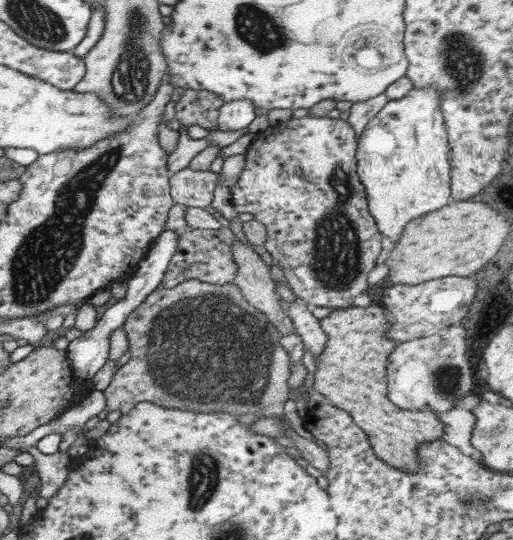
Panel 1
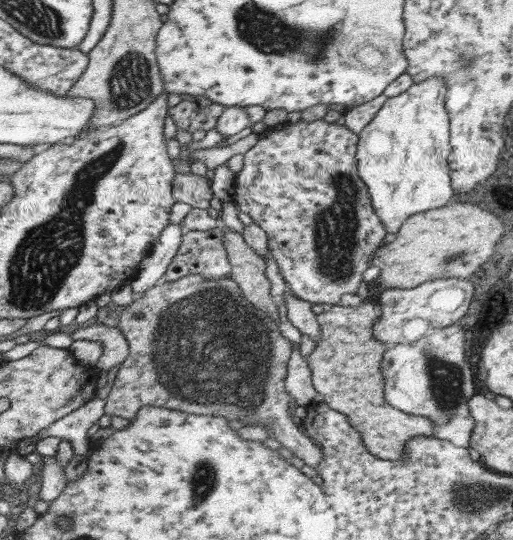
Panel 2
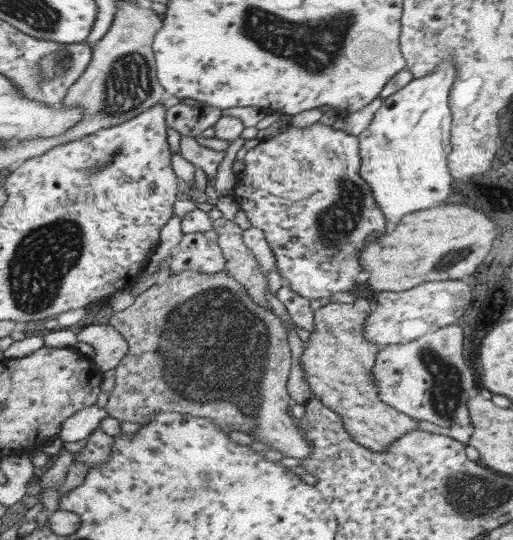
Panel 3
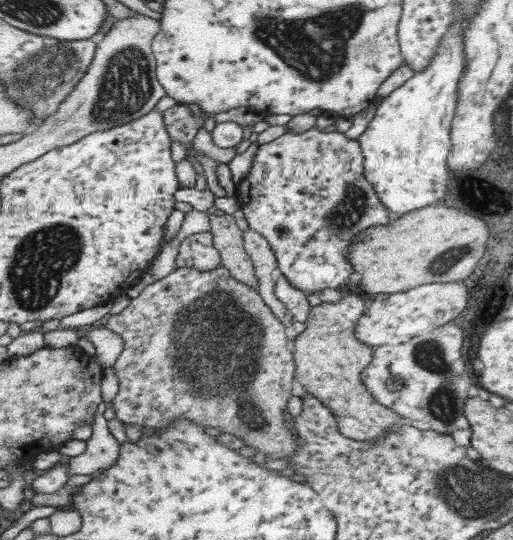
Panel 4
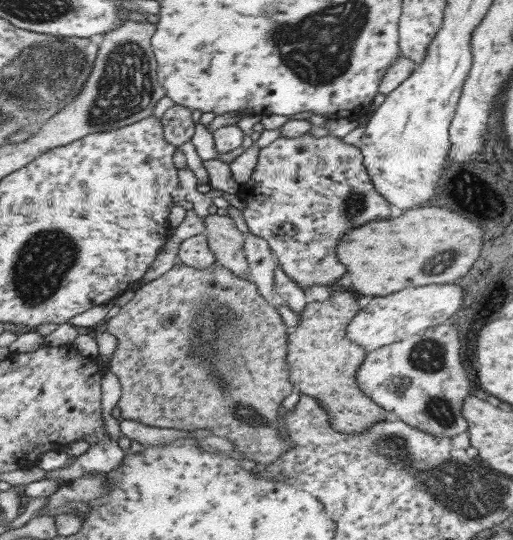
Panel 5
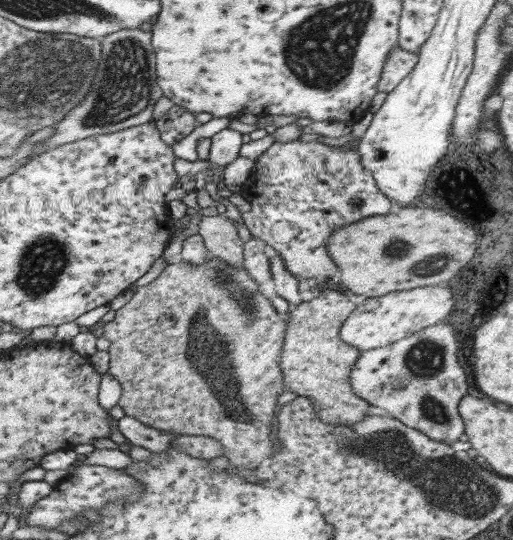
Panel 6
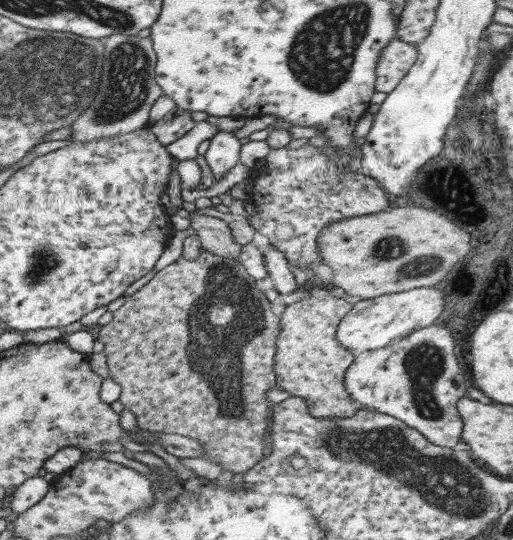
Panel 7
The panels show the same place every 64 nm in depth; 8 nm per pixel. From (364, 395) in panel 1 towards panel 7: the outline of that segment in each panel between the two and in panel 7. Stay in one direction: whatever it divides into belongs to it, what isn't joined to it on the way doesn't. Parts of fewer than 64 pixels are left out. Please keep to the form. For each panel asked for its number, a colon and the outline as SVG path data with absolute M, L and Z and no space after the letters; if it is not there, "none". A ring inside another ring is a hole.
2: M365 302L361 306L331 306L319 314L321 340L311 352L309 366L313 372L313 384L319 398L335 412L343 412L347 420L361 434L361 442L371 456L401 462L407 454L407 442L419 436L433 436L431 424L423 416L409 416L395 410L385 400L385 376L381 372L381 360L389 344L373 338L373 326L381 316L381 306Z
3: M357 298L353 304L327 302L321 306L315 312L315 332L311 332L309 342L305 342L301 362L307 372L307 384L311 392L323 400L327 408L343 416L343 424L355 442L363 444L363 448L371 452L387 454L391 444L403 434L417 430L419 422L383 404L379 396L379 384L375 384L373 366L381 346L367 340L363 328L371 312L373 310L369 310L369 304L361 298Z
4: M347 292L341 302L325 302L313 306L307 330L297 336L293 352L297 364L297 384L305 388L307 394L323 400L323 404L331 408L331 414L339 420L339 430L347 438L373 444L379 442L379 438L383 438L387 432L403 426L405 420L403 416L397 416L395 412L383 408L383 404L371 396L371 390L363 380L363 370L373 362L375 350L357 340L357 322L365 312L367 310L361 298Z
5: M333 290L331 300L307 304L299 316L297 330L289 336L291 384L301 396L311 396L327 412L335 430L345 434L365 434L371 426L387 422L383 408L367 396L357 382L357 370L363 364L367 352L349 338L349 326L355 320L359 306L355 296L347 290Z
6: M321 290L321 296L289 308L287 320L287 336L285 336L285 350L281 354L281 368L287 376L287 390L297 394L299 398L307 398L313 402L315 414L325 424L339 426L355 426L369 416L371 404L359 400L355 396L355 382L353 382L353 368L359 360L359 350L347 344L341 338L341 330L345 322L357 306L343 294L333 290Z
7: M325 286L311 288L309 296L301 302L285 306L283 310L283 334L279 338L279 356L277 356L277 376L283 392L293 398L307 402L311 416L329 420L329 418L355 418L363 410L347 392L347 372L355 364L355 352L343 346L337 338L339 326L355 304L349 304L345 298L335 298L327 292Z

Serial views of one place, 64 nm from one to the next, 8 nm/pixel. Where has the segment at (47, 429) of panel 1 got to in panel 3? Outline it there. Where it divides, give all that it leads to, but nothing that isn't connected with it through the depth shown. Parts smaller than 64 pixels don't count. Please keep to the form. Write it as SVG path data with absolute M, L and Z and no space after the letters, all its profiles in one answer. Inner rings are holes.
M91 406L79 414L75 414L73 418L69 418L63 428L61 428L61 434L59 438L63 442L81 442L81 440L87 440L95 428L99 428L101 420L109 418L109 412L107 410L101 410L99 406Z

